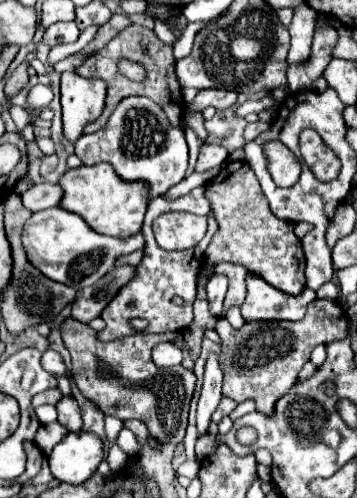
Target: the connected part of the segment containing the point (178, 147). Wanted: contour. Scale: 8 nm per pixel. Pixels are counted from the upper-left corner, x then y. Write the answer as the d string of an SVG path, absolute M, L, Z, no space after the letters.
M144 96L122 100L102 130L80 136L74 146L76 156L86 166L108 162L124 180L146 180L150 184L150 200L176 186L184 178L188 166L188 144L184 130L172 126L164 110Z

